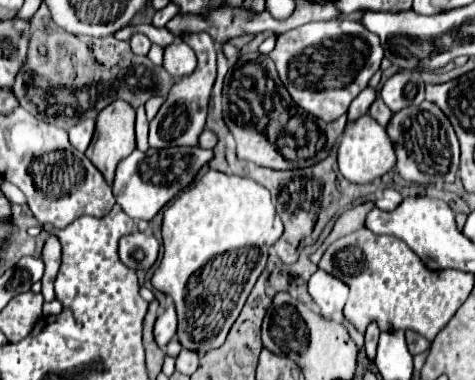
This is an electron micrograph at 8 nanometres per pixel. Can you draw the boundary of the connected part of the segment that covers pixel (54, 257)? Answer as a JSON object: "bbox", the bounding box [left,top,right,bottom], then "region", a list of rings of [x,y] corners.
{"bbox":[41,236,61,302],"region":[[[49,236],[49,240],[45,242],[43,260],[45,260],[45,274],[43,274],[43,280],[41,280],[41,282],[43,282],[41,294],[43,294],[45,302],[53,302],[53,300],[55,300],[53,282],[55,282],[55,274],[59,274],[59,262],[61,262],[59,240],[57,240],[55,236]]]}

